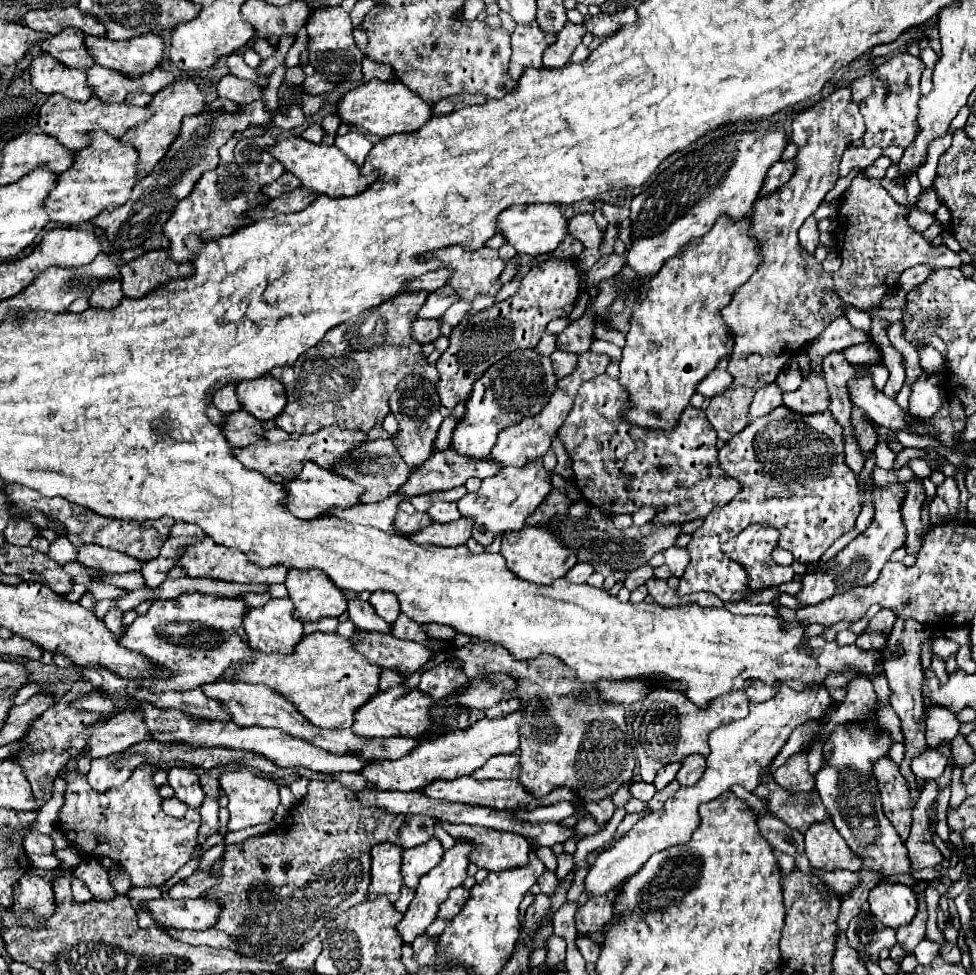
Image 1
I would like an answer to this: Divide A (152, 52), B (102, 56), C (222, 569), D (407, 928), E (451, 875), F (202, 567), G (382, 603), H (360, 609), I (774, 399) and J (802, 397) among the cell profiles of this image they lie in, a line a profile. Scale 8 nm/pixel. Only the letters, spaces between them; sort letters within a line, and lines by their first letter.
A B
C F
D E
G
H
I
J

